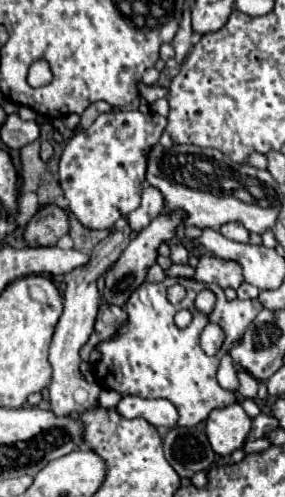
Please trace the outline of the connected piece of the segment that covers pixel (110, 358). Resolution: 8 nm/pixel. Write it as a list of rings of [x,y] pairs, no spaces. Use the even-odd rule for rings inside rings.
[[[166,276],[166,280],[160,284],[150,284],[150,282],[140,284],[130,294],[128,302],[124,304],[124,310],[128,318],[120,326],[116,336],[96,344],[96,350],[100,352],[100,360],[94,364],[94,376],[100,388],[114,390],[122,396],[134,394],[140,398],[166,398],[176,406],[180,414],[178,426],[196,426],[202,420],[206,420],[214,408],[224,408],[236,402],[234,392],[220,388],[216,380],[216,370],[222,356],[228,354],[228,350],[236,342],[240,342],[240,338],[244,336],[244,330],[262,310],[258,300],[240,300],[240,298],[226,300],[224,290],[220,286],[196,282],[194,278]],[[172,284],[182,284],[188,292],[188,296],[180,304],[168,304],[166,300],[166,288]],[[204,288],[212,290],[218,298],[216,308],[210,316],[204,316],[194,308],[194,298]],[[182,308],[190,310],[194,316],[192,324],[184,330],[180,330],[174,324],[174,314]],[[208,322],[220,324],[226,332],[224,346],[216,356],[206,356],[200,348],[200,332]]]

